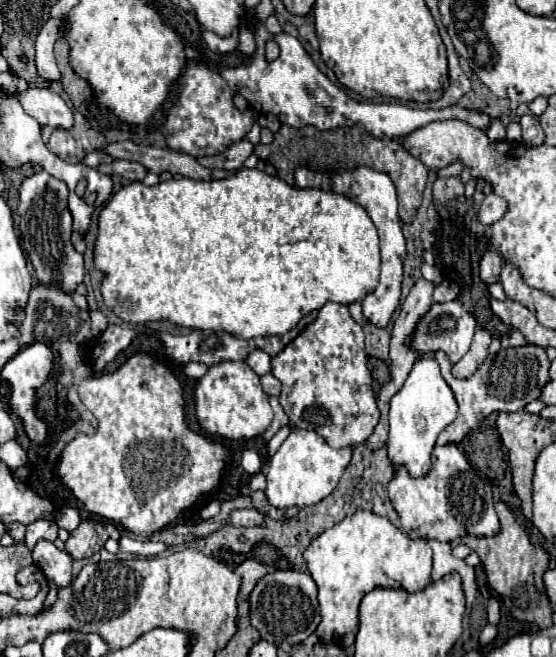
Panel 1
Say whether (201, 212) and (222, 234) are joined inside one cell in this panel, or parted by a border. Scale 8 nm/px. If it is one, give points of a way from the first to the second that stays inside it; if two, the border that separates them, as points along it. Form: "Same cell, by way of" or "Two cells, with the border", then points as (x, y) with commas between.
Same cell, by way of (209, 225)

